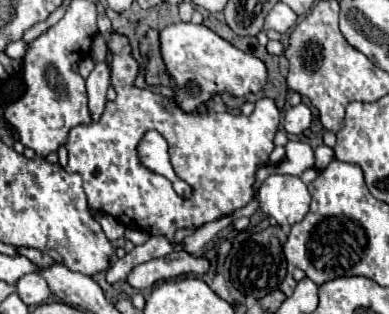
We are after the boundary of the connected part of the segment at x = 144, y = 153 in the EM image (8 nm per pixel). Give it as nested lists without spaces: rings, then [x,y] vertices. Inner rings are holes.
[[[148,130],[140,144],[138,144],[138,160],[142,162],[142,166],[146,166],[148,170],[152,170],[154,174],[162,174],[164,178],[168,178],[174,186],[174,192],[180,198],[190,198],[192,190],[190,186],[180,180],[170,164],[170,156],[168,156],[168,144],[162,138],[162,134],[158,134],[156,130]]]

